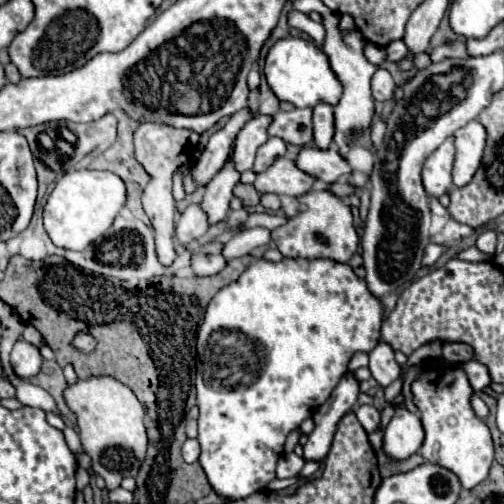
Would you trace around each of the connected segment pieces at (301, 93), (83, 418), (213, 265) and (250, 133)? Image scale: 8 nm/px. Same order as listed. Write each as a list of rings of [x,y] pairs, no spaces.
[[[280,38],[266,54],[264,76],[270,90],[276,94],[280,102],[290,102],[298,108],[314,106],[316,102],[328,102],[334,106],[342,94],[342,86],[330,70],[326,54],[314,42],[304,38]]]
[[[92,376],[68,384],[64,400],[76,414],[80,440],[84,452],[92,458],[92,470],[106,480],[106,488],[114,490],[120,486],[122,478],[136,476],[146,456],[148,438],[144,428],[144,406],[134,392],[112,376]]]
[[[192,254],[190,268],[196,276],[212,276],[224,268],[226,260],[220,254]]]
[[[258,114],[236,136],[236,144],[234,144],[234,152],[232,152],[232,162],[234,162],[234,166],[236,166],[238,172],[252,170],[258,146],[262,146],[268,140],[268,134],[266,134],[268,122],[270,122],[270,116]]]

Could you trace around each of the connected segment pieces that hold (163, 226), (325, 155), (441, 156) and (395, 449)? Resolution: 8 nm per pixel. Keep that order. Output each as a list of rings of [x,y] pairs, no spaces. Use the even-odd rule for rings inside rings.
[[[142,122],[134,134],[134,148],[136,148],[136,160],[144,166],[144,170],[150,176],[148,186],[144,188],[142,204],[144,210],[152,222],[154,234],[156,234],[156,252],[162,264],[170,264],[174,260],[174,214],[176,214],[176,200],[172,196],[172,176],[174,172],[190,160],[198,146],[200,134],[194,130],[184,128],[172,128],[156,122]]]
[[[328,146],[326,150],[320,148],[302,148],[298,152],[298,156],[294,158],[294,164],[310,174],[312,178],[316,178],[318,182],[326,182],[332,184],[336,182],[340,176],[350,174],[350,166],[348,162],[338,154],[336,146]]]
[[[446,138],[444,144],[428,156],[422,170],[422,184],[428,196],[440,198],[452,188],[452,162],[454,162],[454,142]]]
[[[396,408],[384,430],[384,452],[394,460],[404,460],[418,452],[422,440],[424,430],[418,414],[412,414],[406,408]]]

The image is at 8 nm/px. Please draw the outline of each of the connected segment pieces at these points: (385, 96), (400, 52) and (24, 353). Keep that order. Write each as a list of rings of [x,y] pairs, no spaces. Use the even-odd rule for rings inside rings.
[[[380,68],[372,78],[372,96],[374,96],[374,100],[380,100],[380,102],[392,100],[394,92],[396,92],[396,84],[394,84],[392,76],[384,68]]]
[[[396,40],[386,46],[386,60],[388,62],[398,62],[404,56],[404,42]]]
[[[18,340],[18,342],[14,344],[14,348],[12,348],[10,364],[12,364],[12,370],[14,370],[16,376],[20,376],[20,378],[30,378],[30,376],[38,374],[40,364],[42,364],[42,356],[40,356],[38,348],[32,346],[30,342]]]

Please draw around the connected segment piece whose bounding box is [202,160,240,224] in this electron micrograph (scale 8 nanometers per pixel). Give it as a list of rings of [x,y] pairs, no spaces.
[[[226,160],[222,170],[206,184],[206,194],[202,206],[210,218],[210,224],[222,222],[228,214],[228,202],[232,198],[232,190],[238,184],[240,174],[234,170],[232,162]]]

